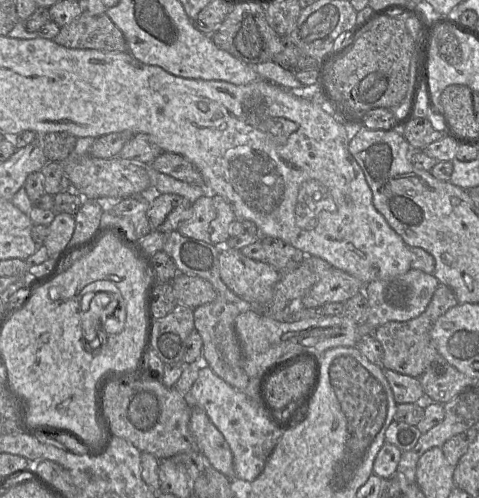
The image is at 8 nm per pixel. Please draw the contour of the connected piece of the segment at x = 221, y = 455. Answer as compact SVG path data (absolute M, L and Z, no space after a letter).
M191 408L190 431L195 438L198 450L211 465L230 480L235 479L233 454L229 444L203 408Z

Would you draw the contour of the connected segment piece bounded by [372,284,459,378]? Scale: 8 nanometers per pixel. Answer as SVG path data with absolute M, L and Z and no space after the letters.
M440 284L428 307L421 315L407 321L388 322L374 329L372 335L383 347L382 367L419 378L439 354L431 335L433 326L441 316L458 303L454 291L450 287Z

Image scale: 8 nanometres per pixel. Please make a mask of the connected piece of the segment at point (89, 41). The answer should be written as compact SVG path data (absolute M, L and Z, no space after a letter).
M83 12L78 18L60 28L55 43L72 49L95 49L104 52L128 51L121 30L105 14Z

